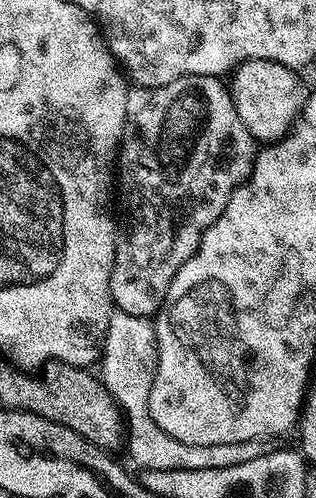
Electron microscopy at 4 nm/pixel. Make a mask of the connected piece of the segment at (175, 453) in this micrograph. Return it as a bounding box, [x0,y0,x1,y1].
[99,310,271,470]

